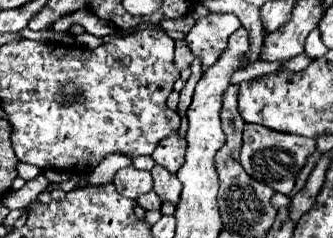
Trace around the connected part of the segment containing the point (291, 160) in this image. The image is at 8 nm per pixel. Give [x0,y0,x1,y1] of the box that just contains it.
[241,124,315,194]

